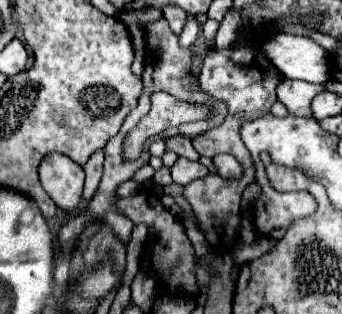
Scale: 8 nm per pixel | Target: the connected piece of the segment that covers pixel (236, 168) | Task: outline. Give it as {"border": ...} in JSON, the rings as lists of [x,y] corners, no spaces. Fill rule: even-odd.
{"border":[[[216,155],[214,159],[216,173],[224,179],[240,179],[242,177],[242,167],[232,155]]]}

